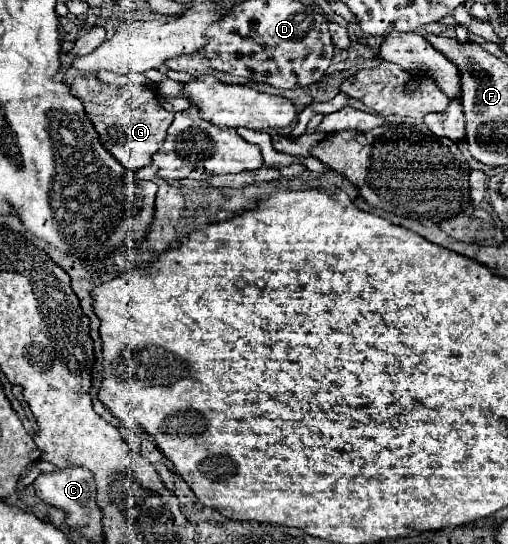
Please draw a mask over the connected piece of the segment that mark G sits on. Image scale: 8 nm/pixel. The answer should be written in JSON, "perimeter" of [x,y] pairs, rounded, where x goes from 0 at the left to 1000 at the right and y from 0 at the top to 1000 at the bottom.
{"perimeter":[[[161,138],[142,149],[138,171],[165,189],[165,204],[177,211],[201,267],[224,285],[224,292],[232,292],[232,300],[252,314],[272,314],[295,303],[299,285],[319,270],[327,237],[343,219],[343,208],[311,193],[311,167],[299,156],[217,160],[197,153],[185,138]]]}

